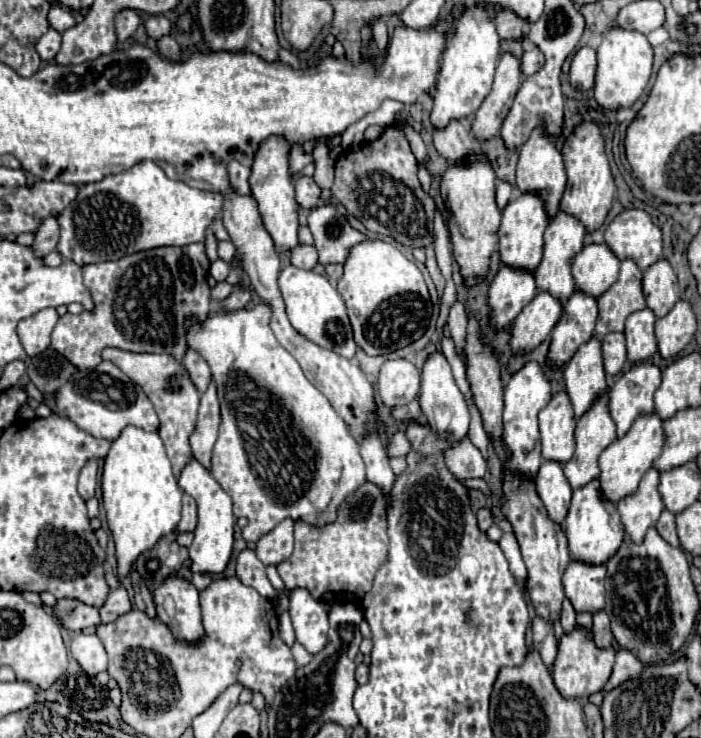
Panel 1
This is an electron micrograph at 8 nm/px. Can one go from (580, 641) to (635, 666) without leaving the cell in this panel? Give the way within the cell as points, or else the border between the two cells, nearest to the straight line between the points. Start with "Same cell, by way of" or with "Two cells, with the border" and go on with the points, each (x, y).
Two cells, with the border (603, 693), (604, 686), (606, 685), (606, 682), (608, 682), (610, 676), (612, 675), (612, 670), (615, 664), (615, 655), (617, 654), (616, 648)

